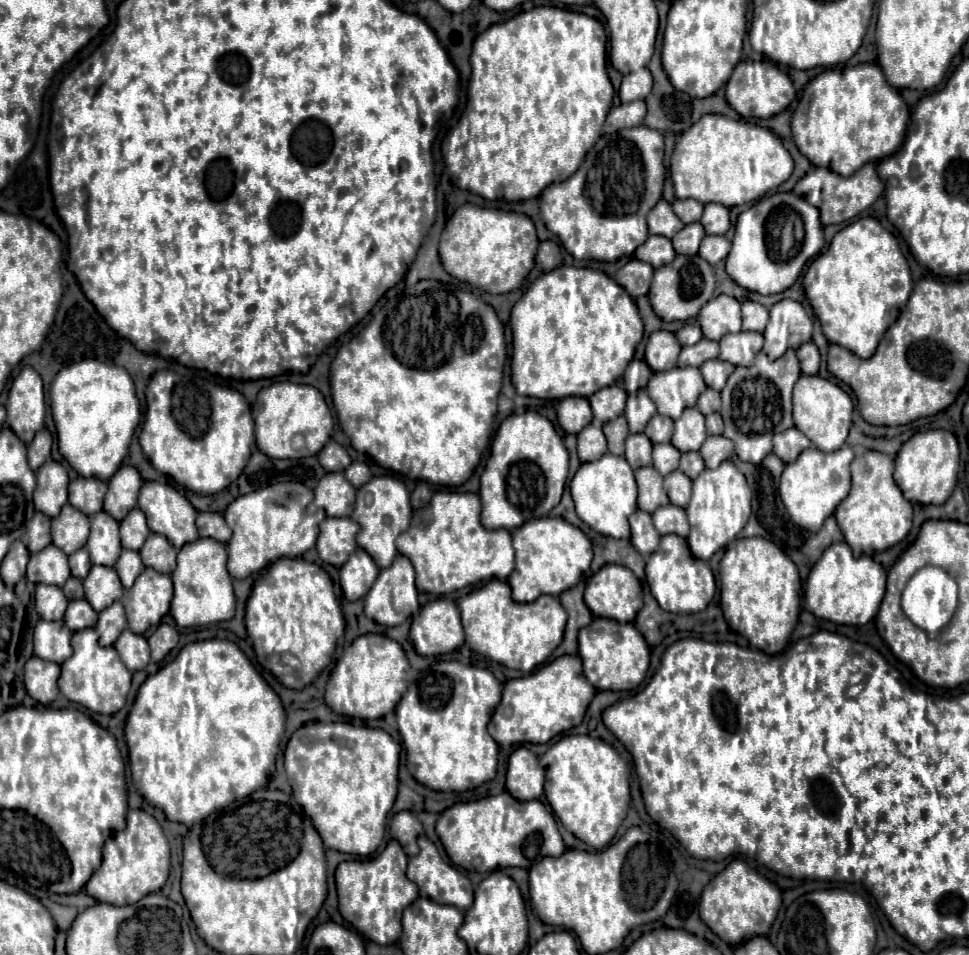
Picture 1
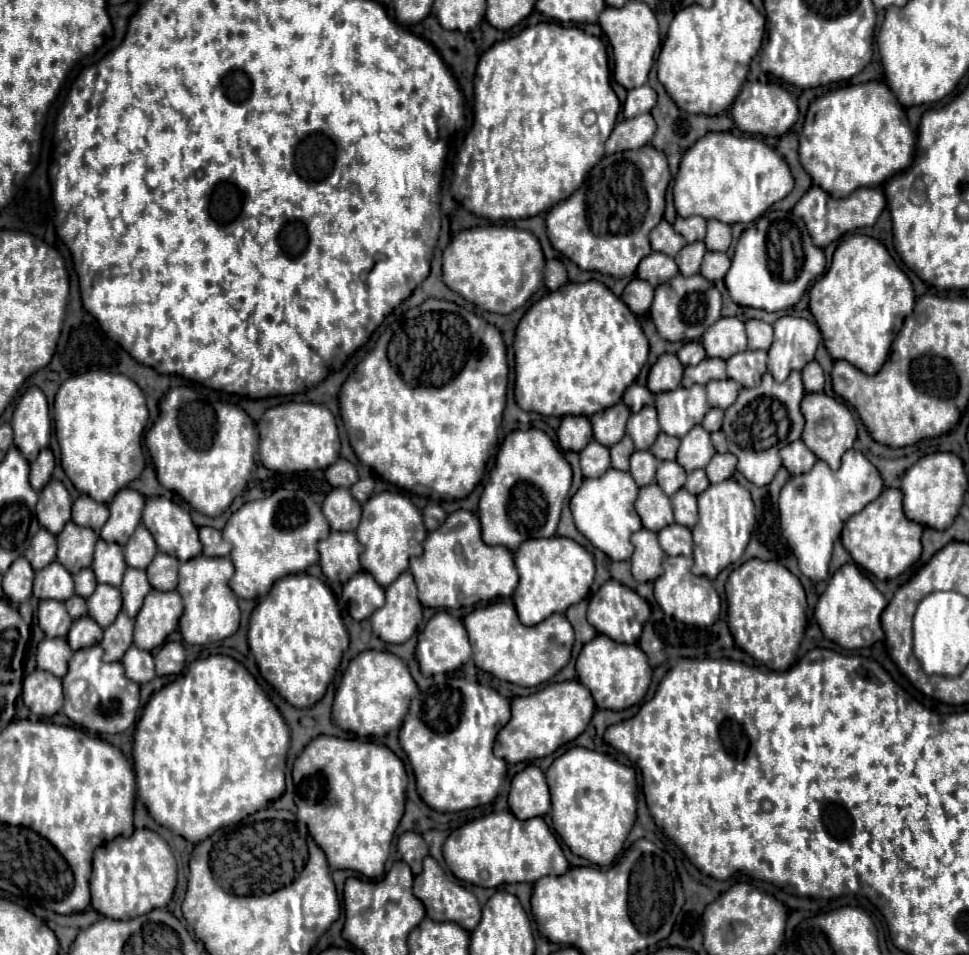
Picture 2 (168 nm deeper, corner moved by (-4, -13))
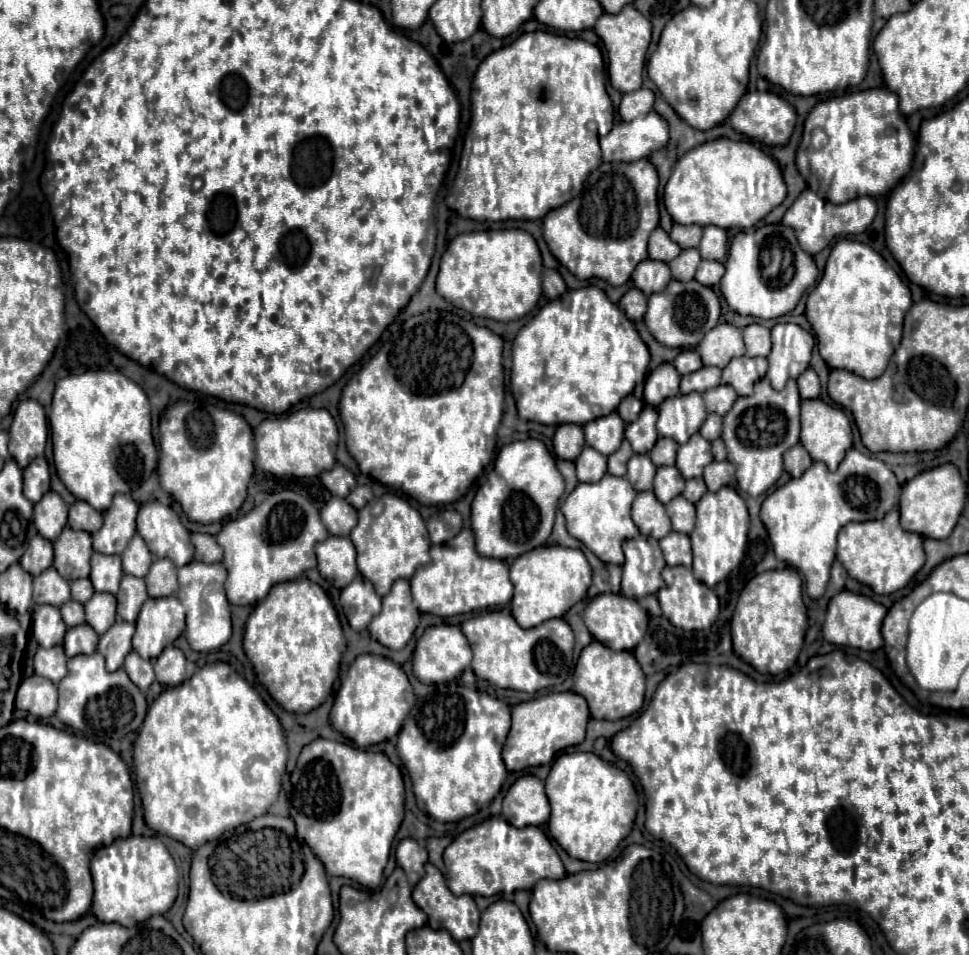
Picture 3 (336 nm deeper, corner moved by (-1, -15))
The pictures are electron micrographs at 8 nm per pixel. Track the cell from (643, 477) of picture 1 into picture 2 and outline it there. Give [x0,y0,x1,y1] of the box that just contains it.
[636,483,674,531]

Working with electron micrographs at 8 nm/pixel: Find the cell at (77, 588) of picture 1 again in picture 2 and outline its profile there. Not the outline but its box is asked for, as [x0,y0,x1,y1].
[66,595,88,619]

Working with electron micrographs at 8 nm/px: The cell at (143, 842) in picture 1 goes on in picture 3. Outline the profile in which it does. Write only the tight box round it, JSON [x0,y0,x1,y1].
[91,837,179,927]

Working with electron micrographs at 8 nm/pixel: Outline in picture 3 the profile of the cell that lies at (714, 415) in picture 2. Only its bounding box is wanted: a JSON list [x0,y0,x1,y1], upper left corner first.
[699,415,723,441]

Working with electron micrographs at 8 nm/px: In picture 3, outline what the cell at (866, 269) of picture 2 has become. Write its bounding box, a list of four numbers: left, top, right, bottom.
[805,239,912,379]

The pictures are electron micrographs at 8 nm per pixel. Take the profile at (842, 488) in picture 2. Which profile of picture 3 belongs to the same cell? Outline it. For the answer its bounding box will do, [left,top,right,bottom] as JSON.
[759,449,899,599]

